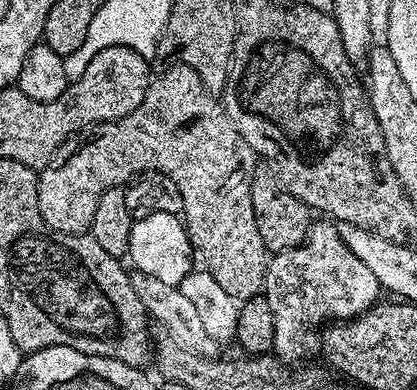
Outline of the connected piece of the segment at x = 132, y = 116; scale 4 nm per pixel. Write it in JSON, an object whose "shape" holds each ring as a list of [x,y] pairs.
{"shape":[[[175,63],[166,66],[166,68],[166,71],[158,79],[156,76],[150,82],[145,99],[139,105],[139,109],[127,113],[127,117],[119,117],[115,121],[96,123],[94,127],[88,127],[88,129],[76,136],[75,142],[72,144],[72,147],[74,146],[73,151],[65,149],[59,153],[61,169],[57,169],[55,173],[46,173],[45,170],[40,172],[41,176],[43,176],[43,181],[37,181],[37,208],[48,230],[58,231],[60,235],[84,235],[92,228],[95,205],[99,205],[99,197],[103,197],[103,193],[107,193],[107,189],[128,184],[131,173],[144,173],[146,171],[163,173],[167,177],[171,177],[171,181],[175,181],[175,185],[179,188],[179,193],[183,197],[183,222],[185,224],[185,230],[189,233],[189,239],[193,242],[193,250],[199,256],[200,262],[201,259],[205,262],[202,263],[204,270],[209,271],[211,277],[219,283],[220,288],[234,300],[244,301],[253,299],[265,290],[265,274],[269,268],[270,261],[270,256],[267,254],[263,245],[263,237],[259,237],[259,225],[255,225],[255,205],[251,199],[253,176],[255,174],[255,168],[258,166],[256,163],[259,162],[258,156],[255,154],[253,148],[247,145],[247,141],[243,141],[243,137],[235,129],[231,117],[227,117],[227,113],[225,112],[224,106],[219,102],[218,96],[210,93],[203,85],[203,81],[199,77],[199,73],[195,73],[195,69],[191,69],[182,63]]]}

